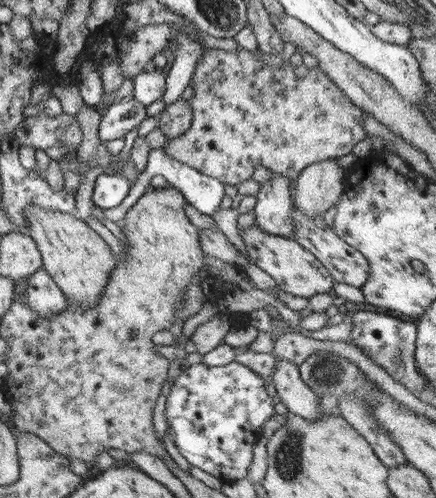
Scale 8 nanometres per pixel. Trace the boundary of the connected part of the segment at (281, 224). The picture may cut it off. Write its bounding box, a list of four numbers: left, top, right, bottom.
[253,171,293,239]

